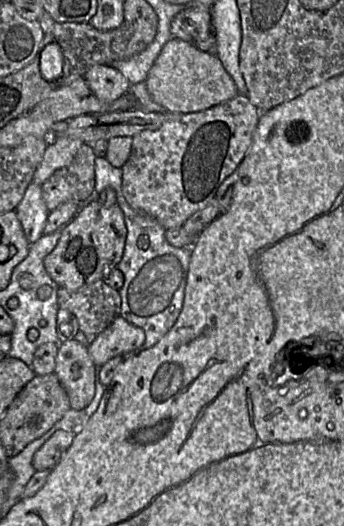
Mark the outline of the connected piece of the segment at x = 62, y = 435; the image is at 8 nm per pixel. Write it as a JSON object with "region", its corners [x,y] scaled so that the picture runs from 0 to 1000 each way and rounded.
{"region":[[[169,817],[105,857],[96,886],[105,895],[145,895],[174,876],[218,831],[218,819]]]}

